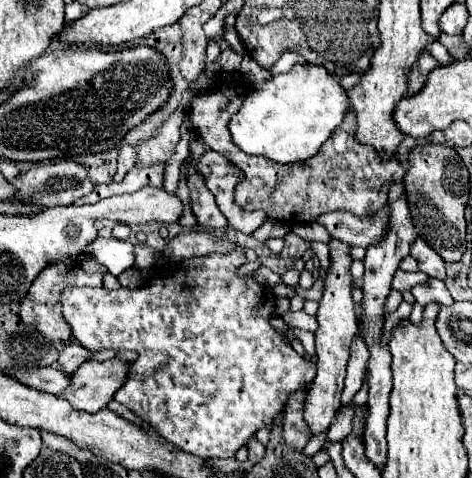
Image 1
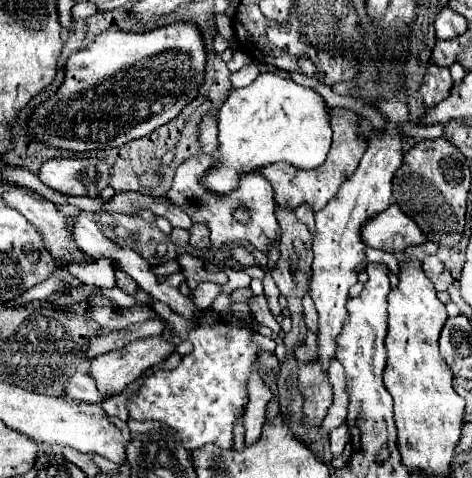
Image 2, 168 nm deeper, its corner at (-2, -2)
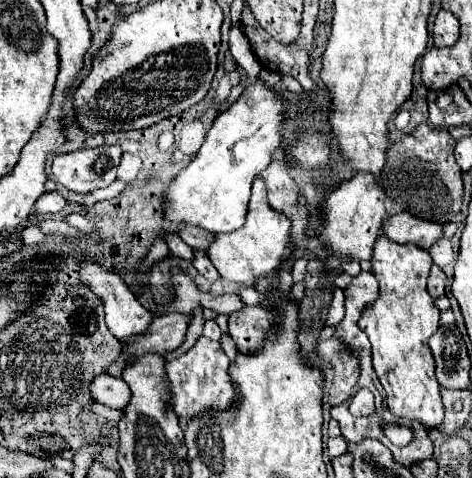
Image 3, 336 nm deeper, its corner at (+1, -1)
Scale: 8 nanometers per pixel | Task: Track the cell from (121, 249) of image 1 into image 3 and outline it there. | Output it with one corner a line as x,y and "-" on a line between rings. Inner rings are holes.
57,191
43,193
43,195
37,199
35,209
37,209
37,213
41,213
41,215
49,215
51,211
61,211
61,209
65,207
65,203
61,203
61,201
65,201
65,199
63,199
61,193
57,193

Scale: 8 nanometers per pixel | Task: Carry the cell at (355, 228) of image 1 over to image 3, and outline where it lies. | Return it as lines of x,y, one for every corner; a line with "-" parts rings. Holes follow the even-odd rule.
397,213
383,221
383,235
393,243
415,243
421,249
429,249
441,239
443,229
437,223
421,221
409,213

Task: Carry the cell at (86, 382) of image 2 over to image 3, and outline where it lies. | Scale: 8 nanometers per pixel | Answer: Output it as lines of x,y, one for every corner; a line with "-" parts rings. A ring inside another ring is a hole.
107,373
97,375
91,381
89,389
91,389
91,397
97,403
111,407
111,409
125,409
125,405
129,403
129,397
131,397
129,385
121,377
113,377

